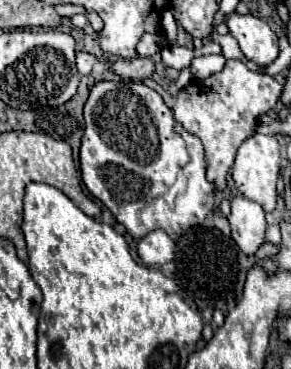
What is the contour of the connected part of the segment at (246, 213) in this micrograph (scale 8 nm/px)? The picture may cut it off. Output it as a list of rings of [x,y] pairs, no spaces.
[[[239,195],[231,199],[229,225],[231,237],[247,255],[253,255],[265,239],[265,211],[261,209],[261,205],[247,197]]]

